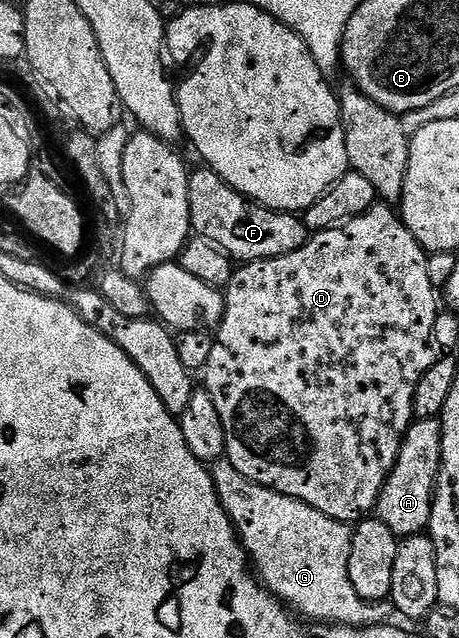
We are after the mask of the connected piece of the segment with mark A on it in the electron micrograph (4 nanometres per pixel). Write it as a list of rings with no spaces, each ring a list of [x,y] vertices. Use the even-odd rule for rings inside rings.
[[[415,419],[406,431],[402,449],[390,477],[378,496],[376,518],[392,530],[399,538],[420,535],[430,527],[434,487],[438,484],[438,471],[442,465],[442,422],[437,420]]]

